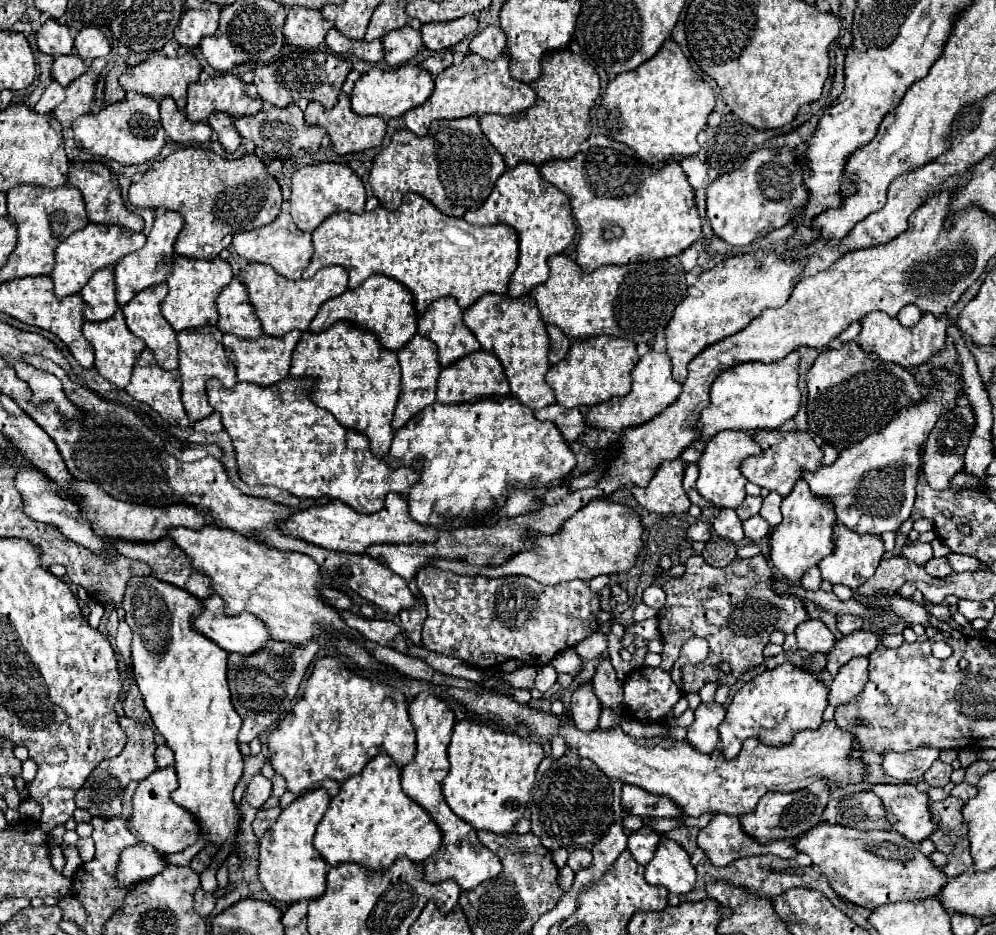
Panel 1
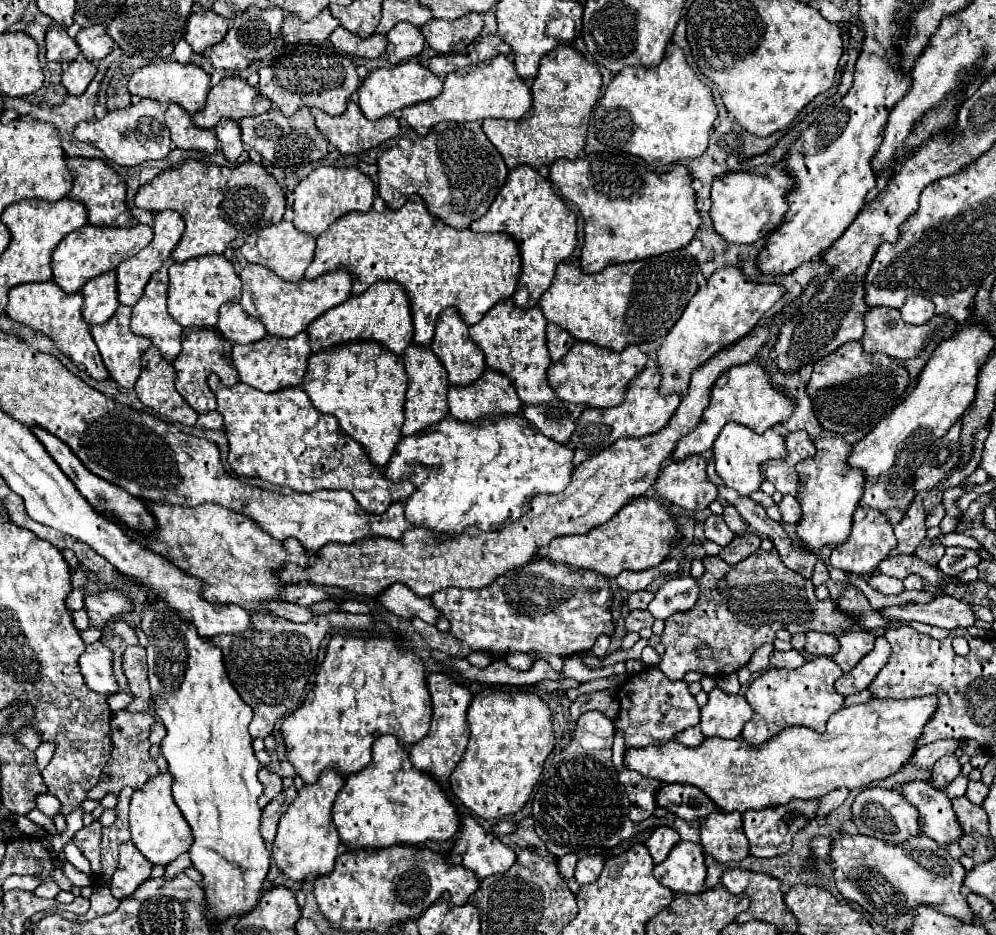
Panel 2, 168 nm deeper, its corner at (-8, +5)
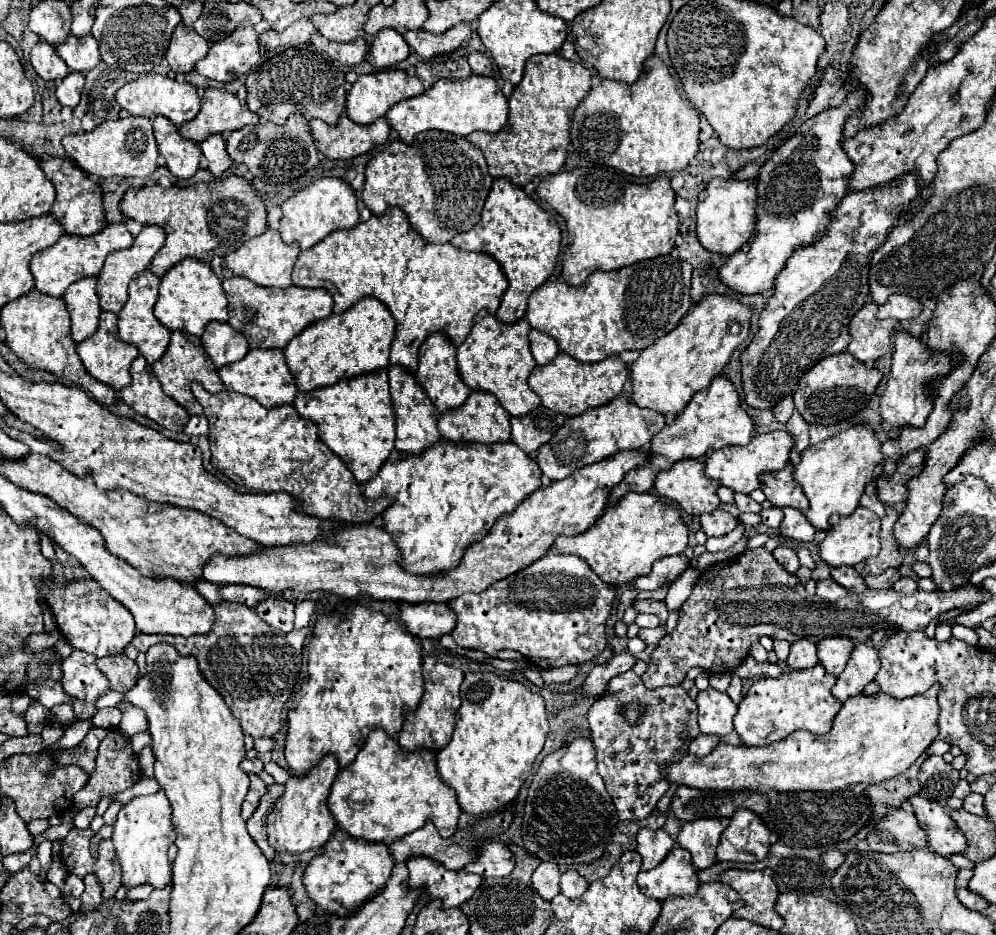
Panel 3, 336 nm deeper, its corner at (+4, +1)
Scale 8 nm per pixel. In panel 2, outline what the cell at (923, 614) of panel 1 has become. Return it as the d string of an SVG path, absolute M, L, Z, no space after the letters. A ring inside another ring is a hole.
M871 575L867 581L875 591L883 593L883 595L899 595L903 593L903 581L895 579L895 577L885 577L885 575Z

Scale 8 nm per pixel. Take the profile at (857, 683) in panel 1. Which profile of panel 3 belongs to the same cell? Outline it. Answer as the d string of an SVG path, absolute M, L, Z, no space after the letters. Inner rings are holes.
M857 643L845 671L837 677L835 687L831 689L833 697L839 703L845 703L853 695L859 695L867 683L871 683L879 671L879 655L877 649L869 643Z

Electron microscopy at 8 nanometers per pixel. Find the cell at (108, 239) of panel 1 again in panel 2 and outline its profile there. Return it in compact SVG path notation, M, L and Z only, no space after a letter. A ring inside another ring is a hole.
M83 225L81 229L69 233L59 241L59 245L51 253L53 281L67 293L77 293L89 279L117 269L117 265L133 255L137 255L143 247L147 247L153 239L153 229L147 225L135 225L129 229L117 227L95 227Z

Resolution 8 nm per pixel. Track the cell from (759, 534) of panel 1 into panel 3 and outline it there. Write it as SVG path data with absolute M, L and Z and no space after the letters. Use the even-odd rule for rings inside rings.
M771 507L767 511L763 509L761 511L761 519L763 519L763 525L767 525L773 531L777 531L779 523L781 523L781 509L777 509L777 507Z

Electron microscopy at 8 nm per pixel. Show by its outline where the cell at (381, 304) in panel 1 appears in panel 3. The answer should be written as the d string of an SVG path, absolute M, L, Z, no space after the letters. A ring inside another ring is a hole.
M363 297L341 315L329 315L303 329L283 349L297 387L311 391L315 387L333 385L339 379L363 375L381 367L389 367L389 349L395 337L395 319L385 303L375 297Z

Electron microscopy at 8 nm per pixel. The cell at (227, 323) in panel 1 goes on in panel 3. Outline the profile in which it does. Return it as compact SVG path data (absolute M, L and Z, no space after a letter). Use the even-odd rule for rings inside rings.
M211 321L205 327L201 341L217 369L243 359L249 351L249 343L239 335L239 331L221 321Z

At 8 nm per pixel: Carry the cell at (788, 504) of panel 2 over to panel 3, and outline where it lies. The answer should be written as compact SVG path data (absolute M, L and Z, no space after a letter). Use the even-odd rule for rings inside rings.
M781 507L783 511L783 521L779 531L787 537L795 537L801 541L813 541L815 537L815 529L813 525L805 519L805 515L793 507Z

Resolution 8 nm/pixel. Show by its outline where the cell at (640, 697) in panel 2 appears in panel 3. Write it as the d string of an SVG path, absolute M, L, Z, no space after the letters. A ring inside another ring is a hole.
M627 671L613 677L607 693L589 709L589 731L597 749L597 771L605 781L619 819L645 819L669 789L661 765L687 755L687 743L699 735L697 705L681 685L647 689L639 675ZM627 705L637 705L641 711L635 723L623 713Z

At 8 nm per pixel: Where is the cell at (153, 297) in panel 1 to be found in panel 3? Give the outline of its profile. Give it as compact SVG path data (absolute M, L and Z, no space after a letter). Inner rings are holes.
M149 269L141 275L137 275L131 283L129 283L129 299L125 303L125 307L119 313L119 337L125 339L127 343L135 345L139 349L139 353L153 365L155 361L161 359L161 355L165 353L167 345L169 345L169 335L171 331L167 327L163 327L159 323L159 319L153 315L153 305L157 301L157 289L159 289L161 279L157 275L153 275Z

